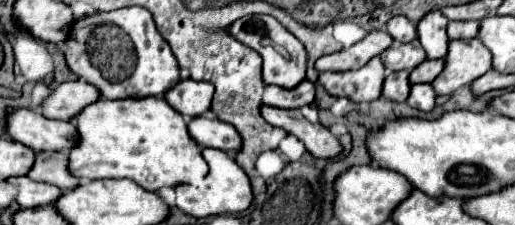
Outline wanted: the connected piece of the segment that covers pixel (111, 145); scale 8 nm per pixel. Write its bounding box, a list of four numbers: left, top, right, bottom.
[69,98,207,192]

